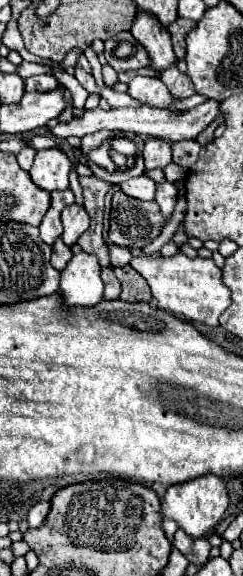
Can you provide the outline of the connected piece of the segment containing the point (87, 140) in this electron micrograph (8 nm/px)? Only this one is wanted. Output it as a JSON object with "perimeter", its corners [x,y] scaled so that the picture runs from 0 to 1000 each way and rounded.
{"perimeter":[[[428,224],[387,231],[387,234],[362,234],[362,238],[346,238],[346,241],[337,241],[337,252],[329,252],[329,262],[337,262],[337,266],[362,273],[362,266],[370,266],[379,259],[412,255],[428,243],[444,241],[449,234],[457,233],[440,231],[440,227]]]}

